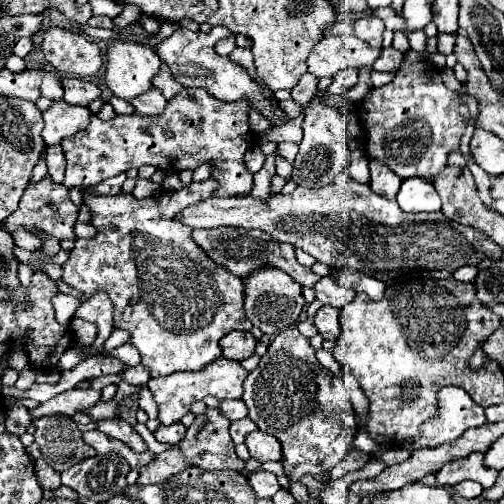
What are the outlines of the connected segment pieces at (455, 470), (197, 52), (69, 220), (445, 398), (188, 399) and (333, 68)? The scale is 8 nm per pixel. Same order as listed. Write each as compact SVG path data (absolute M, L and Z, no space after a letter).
M475 452L467 458L447 462L435 474L435 482L439 486L455 486L463 480L473 480L473 482L479 482L483 488L491 488L497 480L497 472L483 468L483 454Z
M181 26L169 38L165 38L157 44L155 54L159 56L159 60L163 64L169 66L171 76L183 88L205 88L211 96L215 96L217 100L223 100L223 102L235 102L235 100L241 100L247 96L253 102L253 108L261 110L267 118L271 118L273 124L277 124L279 118L283 118L283 112L275 104L271 104L269 100L263 98L259 84L253 82L241 66L231 62L227 56L219 56L213 50L213 46L225 36L225 30L227 28L223 28L223 26L215 26L209 34L203 34L203 32L191 32Z
M29 184L27 186L27 192L23 194L23 200L19 202L19 208L3 222L3 228L7 228L9 232L15 232L17 228L25 228L25 230L33 230L33 228L39 228L39 230L43 230L45 234L51 234L51 236L55 236L57 240L65 240L65 238L69 238L69 240L77 240L77 236L75 236L75 232L73 232L73 226L75 226L75 222L77 222L77 212L79 212L79 208L69 200L69 196L67 196L67 188L65 190L61 190L59 186L63 186L63 184L51 184L51 186L55 186L55 188L43 188L43 190L35 190L35 186L37 184Z
M441 388L439 392L439 412L433 420L423 424L421 436L413 442L403 444L407 450L439 446L459 438L465 430L485 424L485 414L479 404L461 388Z
M215 360L215 364L209 364L203 372L173 372L171 376L163 376L163 378L151 378L147 382L153 400L159 406L159 420L161 424L169 426L175 424L183 418L183 414L189 412L189 406L195 400L201 400L205 396L215 396L219 400L225 398L241 398L243 394L243 380L247 378L247 370L241 368L241 364L235 364L233 360Z
M325 36L309 54L307 66L313 76L335 76L345 68L371 66L379 58L379 52L367 48L363 40L355 36Z

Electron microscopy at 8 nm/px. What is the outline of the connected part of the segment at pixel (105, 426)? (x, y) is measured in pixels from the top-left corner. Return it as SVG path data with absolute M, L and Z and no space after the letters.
M113 418L113 420L101 420L99 428L101 432L105 432L107 436L121 440L125 446L129 446L133 452L147 452L147 444L143 442L143 438L133 430L131 424L127 424L121 418Z

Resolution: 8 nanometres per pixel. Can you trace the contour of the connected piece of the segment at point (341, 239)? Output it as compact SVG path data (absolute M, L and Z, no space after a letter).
M341 174L333 184L325 188L295 188L291 194L275 194L269 200L261 202L253 196L243 198L209 198L195 206L189 206L181 210L175 220L187 224L189 228L219 228L219 226L239 226L239 228L257 228L267 232L279 242L287 242L295 248L301 248L303 252L311 254L317 262L327 264L329 268L355 268L367 276L373 276L377 280L389 282L393 278L399 278L403 274L415 272L415 270L447 270L453 272L465 264L477 266L485 258L499 260L503 254L503 248L495 244L487 234L463 226L459 222L449 220L443 216L443 212L433 214L407 214L399 208L397 202L391 202L383 196L377 196L371 192L369 184L355 182L349 174Z

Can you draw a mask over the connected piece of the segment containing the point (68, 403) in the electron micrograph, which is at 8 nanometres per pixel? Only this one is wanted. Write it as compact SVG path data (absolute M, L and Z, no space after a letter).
M87 388L87 390L67 390L43 404L39 404L37 408L31 408L29 414L33 420L49 416L49 414L65 414L65 416L73 416L75 412L83 412L87 408L91 408L93 404L97 404L97 400L101 400L101 392Z

